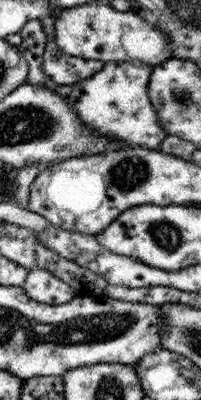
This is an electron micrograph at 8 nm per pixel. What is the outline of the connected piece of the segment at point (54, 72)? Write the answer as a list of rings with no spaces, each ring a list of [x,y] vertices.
[[[53,16],[40,19],[41,27],[46,37],[41,62],[42,72],[55,84],[71,85],[102,70],[103,63],[100,61],[68,56],[56,48],[53,31],[54,21]]]

